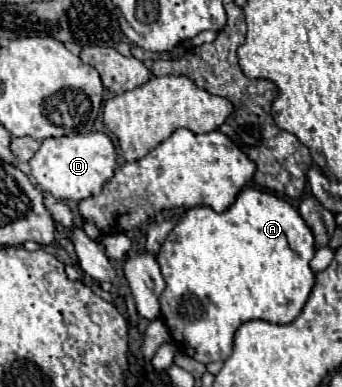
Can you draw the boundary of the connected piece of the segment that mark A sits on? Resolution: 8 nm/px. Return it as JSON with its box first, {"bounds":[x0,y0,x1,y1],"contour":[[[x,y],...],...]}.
{"bounds":[157,187,315,365],"contour":[[[247,187],[223,213],[217,213],[211,207],[189,209],[181,223],[177,223],[169,237],[163,241],[157,255],[161,275],[165,279],[165,291],[159,297],[161,313],[177,347],[183,347],[189,357],[207,365],[211,361],[225,361],[231,355],[233,335],[241,323],[251,319],[291,323],[307,303],[315,283],[315,275],[309,267],[313,255],[315,241],[303,217],[299,217],[291,203],[271,193]]]}

